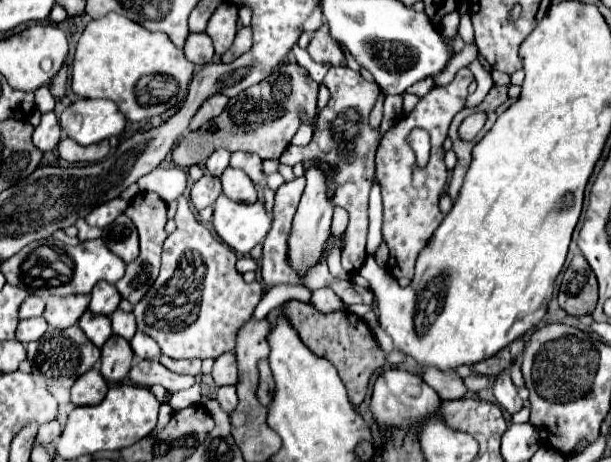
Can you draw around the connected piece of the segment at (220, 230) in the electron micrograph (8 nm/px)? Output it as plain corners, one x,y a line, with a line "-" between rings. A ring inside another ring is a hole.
219,196
215,202
213,226
219,238
239,254
249,254
271,228
271,218
261,202
237,204
227,196

